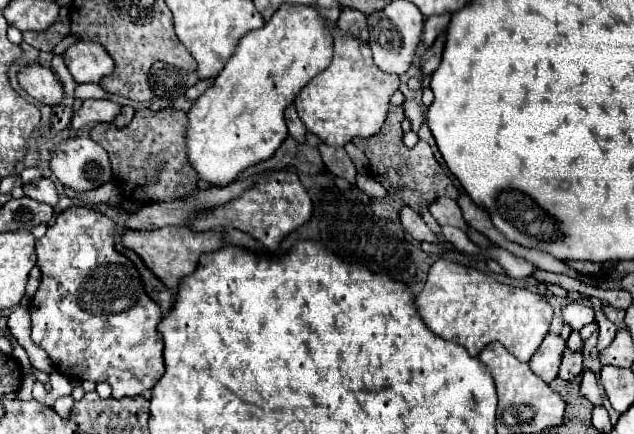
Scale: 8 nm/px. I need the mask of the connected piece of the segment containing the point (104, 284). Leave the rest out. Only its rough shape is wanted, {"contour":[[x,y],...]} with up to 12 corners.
{"contour":[[57,214],[35,244],[33,342],[113,398],[163,376],[161,308],[113,220]]}

